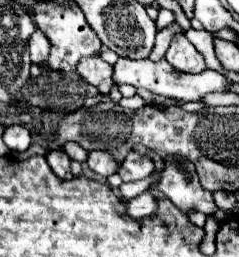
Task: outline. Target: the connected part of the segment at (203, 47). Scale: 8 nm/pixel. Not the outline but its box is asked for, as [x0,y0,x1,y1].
[187,30,221,70]

